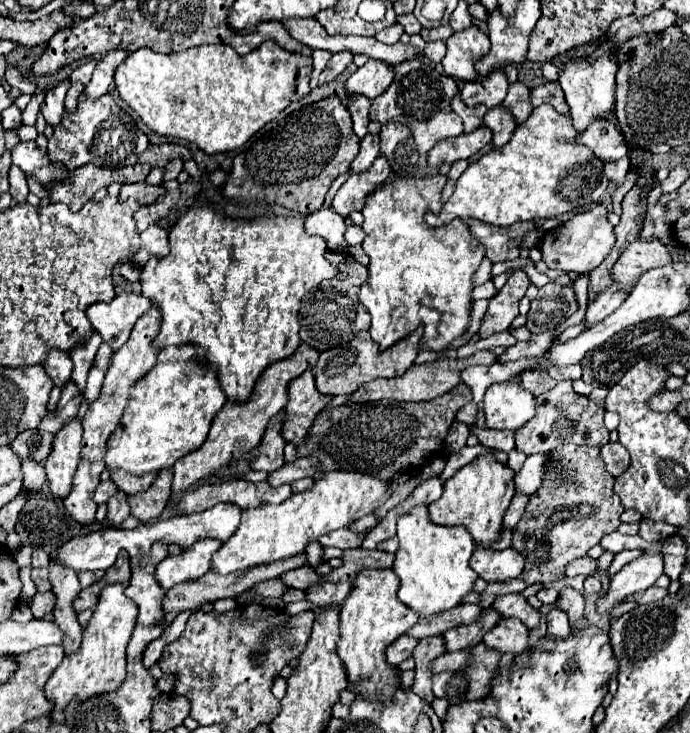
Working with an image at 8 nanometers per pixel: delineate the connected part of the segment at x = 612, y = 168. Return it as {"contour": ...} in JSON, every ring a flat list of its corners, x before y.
{"contour":[[623,157,615,163,605,163,605,175,611,179,611,181,617,181,617,187,623,185,623,181,627,179,627,171,629,171,629,157]]}

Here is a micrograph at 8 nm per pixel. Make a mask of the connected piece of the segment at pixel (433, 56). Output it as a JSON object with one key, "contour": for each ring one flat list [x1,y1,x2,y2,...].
{"contour":[[431,41,431,43,425,45,423,53,425,53,425,57,427,57,429,61,441,63,441,59,443,59,443,55,445,55,445,49,447,49,447,47,445,47,443,41]]}

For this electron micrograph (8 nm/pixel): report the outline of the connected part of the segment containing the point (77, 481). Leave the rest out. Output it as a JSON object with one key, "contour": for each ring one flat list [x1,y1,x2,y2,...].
{"contour":[[153,305,149,313,145,313,133,327,131,331,131,337,127,339,127,343,115,351,113,355,113,363,105,375,105,381,103,381,103,389,101,389,101,395,95,403,89,405,87,413,85,413,85,419,83,419,83,449,81,449,81,463,77,467,77,473,73,477,73,489,71,493,67,495,67,499,63,501,67,511,71,513,71,517,83,525,83,527,89,527,95,523,95,511,97,511,97,505,93,501,93,491,95,487,99,485,99,475,105,471,105,445,107,445,107,439,111,437,111,433,115,431,115,427,119,425,119,419,123,415,123,409,127,407,127,401,129,401,129,389,139,381,143,379,143,375,147,375,147,371,151,371,151,367,155,365,157,361,157,349,151,347,151,341,153,337,159,333,159,323,161,323,161,317,159,317,159,309]]}

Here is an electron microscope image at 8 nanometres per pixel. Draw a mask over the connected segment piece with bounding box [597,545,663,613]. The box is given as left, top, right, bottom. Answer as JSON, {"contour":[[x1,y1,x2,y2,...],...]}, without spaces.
{"contour":[[653,545,649,551,645,551,639,559,627,563,615,579,609,583,609,591,605,591,597,599,597,613,609,613,617,605,623,603,627,595,633,595,637,591,649,589,657,577,663,573,663,559,661,559,661,545]]}

